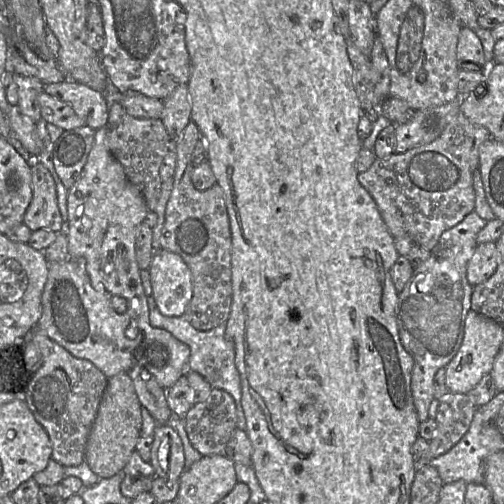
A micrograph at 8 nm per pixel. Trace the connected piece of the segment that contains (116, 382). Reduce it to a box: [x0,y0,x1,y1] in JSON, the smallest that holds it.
[85,372,141,479]

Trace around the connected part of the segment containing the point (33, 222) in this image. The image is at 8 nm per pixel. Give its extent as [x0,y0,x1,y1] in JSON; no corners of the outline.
[23,161,65,232]

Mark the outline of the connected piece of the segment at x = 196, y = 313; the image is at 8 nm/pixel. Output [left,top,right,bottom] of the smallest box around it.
[160,121,232,331]

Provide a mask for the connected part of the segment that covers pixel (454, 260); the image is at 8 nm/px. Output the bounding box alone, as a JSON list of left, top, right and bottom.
[398,211,487,422]

